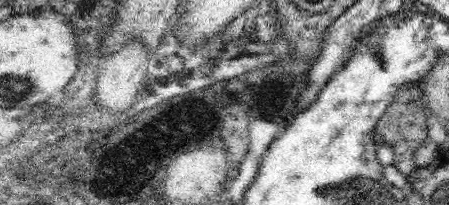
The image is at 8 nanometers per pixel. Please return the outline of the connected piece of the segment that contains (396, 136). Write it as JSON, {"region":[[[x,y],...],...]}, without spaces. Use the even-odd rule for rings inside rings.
{"region":[[[420,84],[407,85],[400,89],[400,92],[387,106],[379,122],[375,126],[374,141],[377,146],[388,144],[394,151],[393,165],[401,171],[401,174],[408,175],[412,170],[417,169],[413,153],[421,147],[425,140],[428,140],[426,114],[420,98],[423,91]]]}

